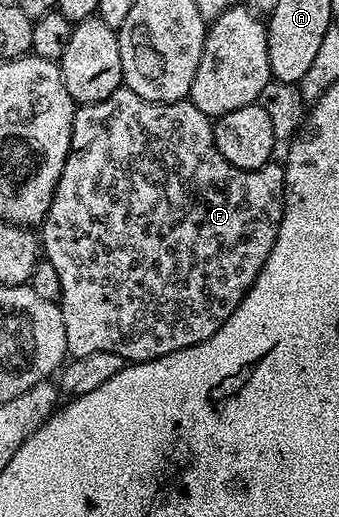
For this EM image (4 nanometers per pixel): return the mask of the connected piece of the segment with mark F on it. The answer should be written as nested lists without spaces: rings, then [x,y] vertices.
[[[122,87],[116,89],[111,95],[107,95],[107,99],[103,99],[99,103],[77,105],[73,110],[69,154],[63,163],[63,171],[59,175],[59,183],[55,187],[55,195],[51,199],[51,207],[47,211],[47,215],[41,220],[39,226],[39,240],[44,260],[49,261],[51,267],[55,267],[55,271],[59,275],[59,283],[61,284],[61,299],[59,304],[61,306],[61,314],[63,315],[63,327],[67,331],[68,356],[75,358],[82,357],[83,355],[95,355],[95,351],[111,351],[111,355],[119,355],[127,363],[136,363],[139,361],[159,359],[171,351],[186,349],[187,347],[198,345],[207,339],[211,339],[211,335],[215,335],[215,331],[219,331],[219,327],[223,327],[223,323],[235,311],[235,307],[239,307],[239,303],[245,298],[245,293],[255,283],[255,279],[259,275],[263,263],[267,263],[267,255],[271,255],[271,251],[275,247],[275,239],[279,235],[279,227],[285,214],[285,195],[285,171],[280,164],[270,163],[258,169],[240,169],[231,163],[227,163],[227,159],[223,159],[223,155],[219,155],[219,151],[215,147],[213,121],[205,117],[203,111],[199,111],[199,107],[195,107],[192,101],[188,99],[184,101],[169,101],[166,105],[160,105],[157,101],[144,101],[139,95],[135,95],[135,91]]]

